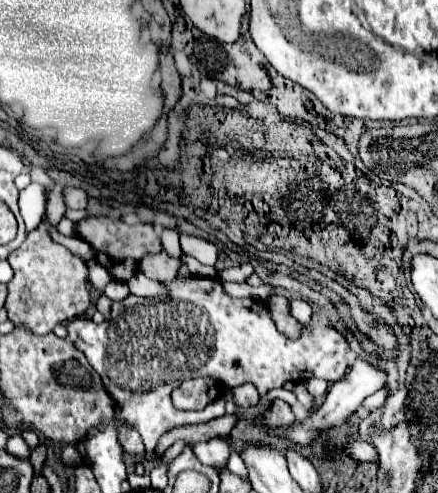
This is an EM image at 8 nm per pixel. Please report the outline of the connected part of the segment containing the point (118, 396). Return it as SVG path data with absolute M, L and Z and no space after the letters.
M190 276L186 280L172 280L166 286L170 288L170 296L162 296L162 298L138 298L128 294L122 302L114 304L112 316L104 324L94 324L88 318L74 318L66 324L68 340L86 356L88 364L94 368L94 372L98 372L104 390L114 400L118 420L138 428L146 446L144 452L146 460L150 462L160 460L160 456L156 454L156 444L158 438L168 430L176 426L208 422L226 413L226 403L223 398L216 399L200 411L174 408L170 394L186 378L210 376L210 378L218 378L226 387L236 387L242 382L250 382L256 386L260 396L266 396L268 390L280 388L284 382L296 382L296 380L304 382L310 376L322 378L326 382L330 380L336 382L344 376L344 370L348 366L346 338L344 334L334 330L328 322L322 322L318 312L314 312L310 326L304 326L302 336L298 340L290 340L276 330L276 324L262 302L250 300L248 304L244 300L230 298L228 294L224 294L222 284L214 278Z

